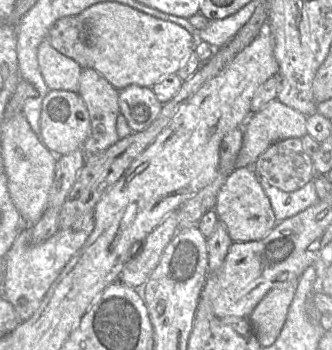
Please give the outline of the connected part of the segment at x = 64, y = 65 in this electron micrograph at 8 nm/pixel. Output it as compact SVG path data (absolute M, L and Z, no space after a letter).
M47 40L40 43L37 58L49 91L79 91L79 78L83 68L76 61L57 51Z

